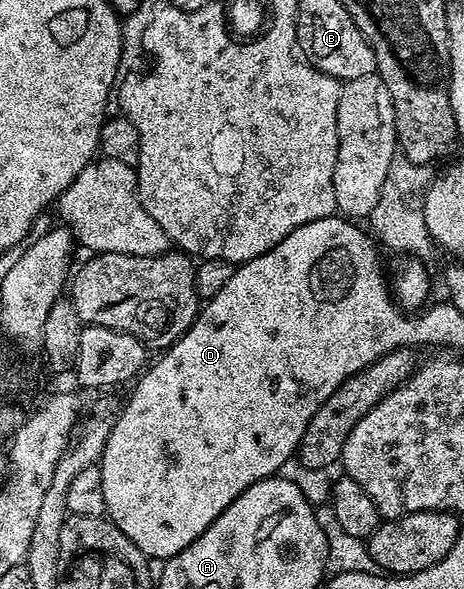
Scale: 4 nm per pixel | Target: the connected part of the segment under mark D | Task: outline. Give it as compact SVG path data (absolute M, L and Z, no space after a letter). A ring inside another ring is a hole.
M343 216L313 220L289 232L289 236L285 236L285 240L281 240L281 244L269 252L236 265L235 274L225 280L225 288L206 299L189 329L174 344L166 347L165 352L160 353L163 355L156 362L154 359L130 387L132 390L127 398L127 407L120 412L119 419L116 417L112 421L109 440L97 465L101 472L106 517L114 526L121 528L121 532L125 532L125 536L129 536L129 540L133 540L133 544L137 544L137 548L141 548L148 559L155 560L159 550L163 556L181 552L193 544L193 540L197 540L197 536L201 536L201 532L205 532L205 528L209 528L209 524L213 524L213 520L217 520L217 516L221 516L221 512L225 512L225 508L229 508L229 504L233 504L233 500L237 500L245 488L262 478L278 475L282 471L279 469L290 458L296 457L299 442L305 436L305 428L309 420L313 420L313 412L317 412L317 408L325 404L329 396L333 396L338 386L381 356L400 349L407 331L412 328L411 318L399 309L389 289L385 270L379 267L381 250L375 238L367 232L362 234L355 226L358 225L354 221Z

